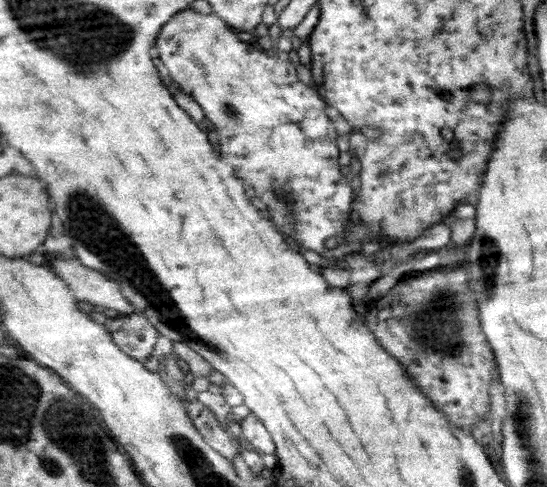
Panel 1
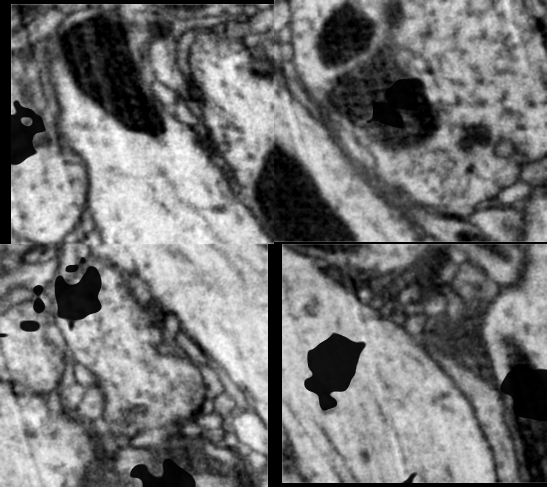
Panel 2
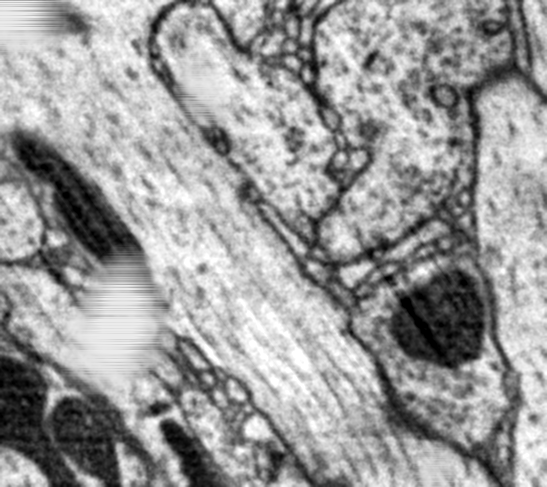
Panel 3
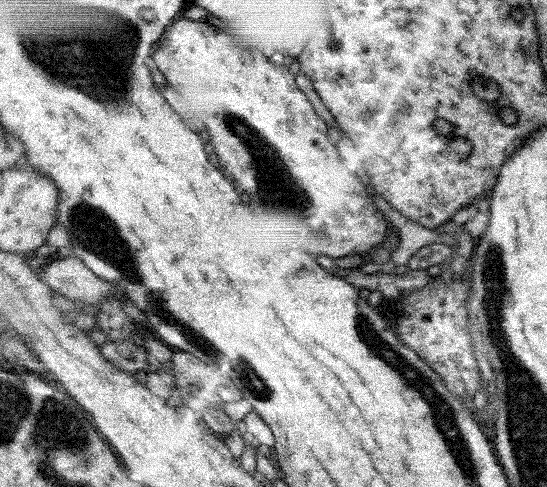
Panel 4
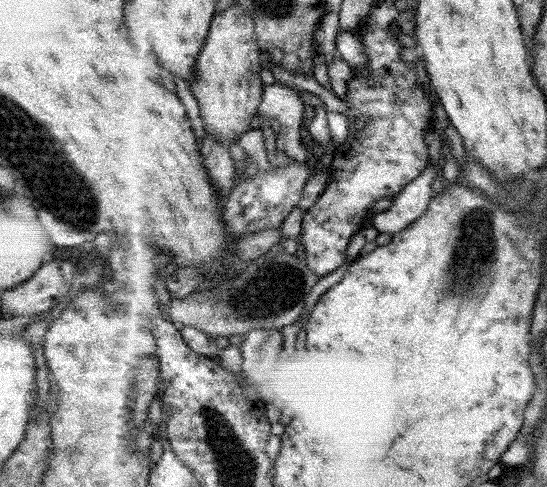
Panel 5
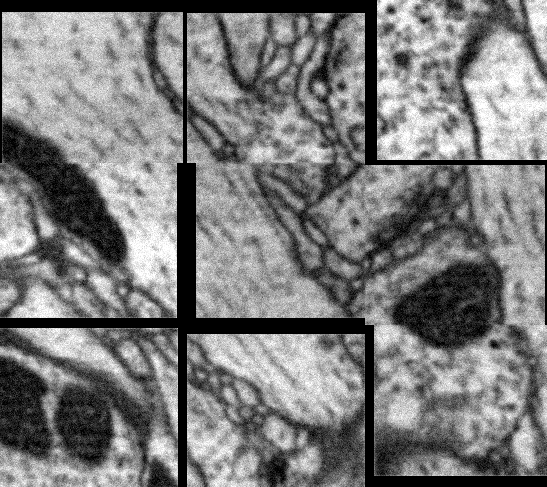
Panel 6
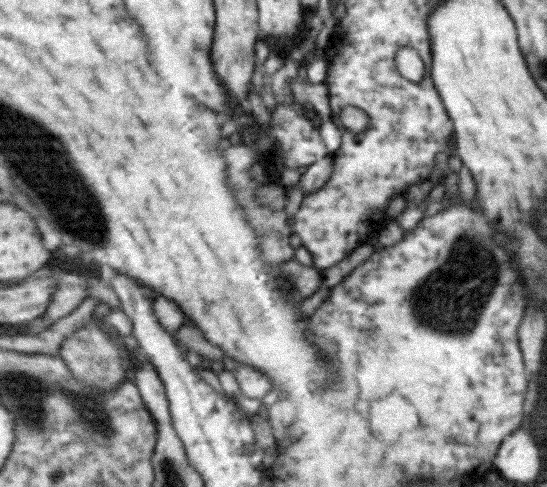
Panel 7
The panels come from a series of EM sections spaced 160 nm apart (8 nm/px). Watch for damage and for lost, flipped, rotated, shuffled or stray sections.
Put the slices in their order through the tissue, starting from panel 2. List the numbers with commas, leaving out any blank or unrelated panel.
2, 4, 1, 3, 6, 7, 5

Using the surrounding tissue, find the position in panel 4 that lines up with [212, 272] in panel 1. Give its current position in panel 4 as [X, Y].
[209, 276]

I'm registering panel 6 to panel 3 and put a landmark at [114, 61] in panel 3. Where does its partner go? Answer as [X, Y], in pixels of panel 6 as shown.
[115, 73]

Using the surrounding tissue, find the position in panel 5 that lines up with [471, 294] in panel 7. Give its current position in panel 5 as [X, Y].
[473, 294]

